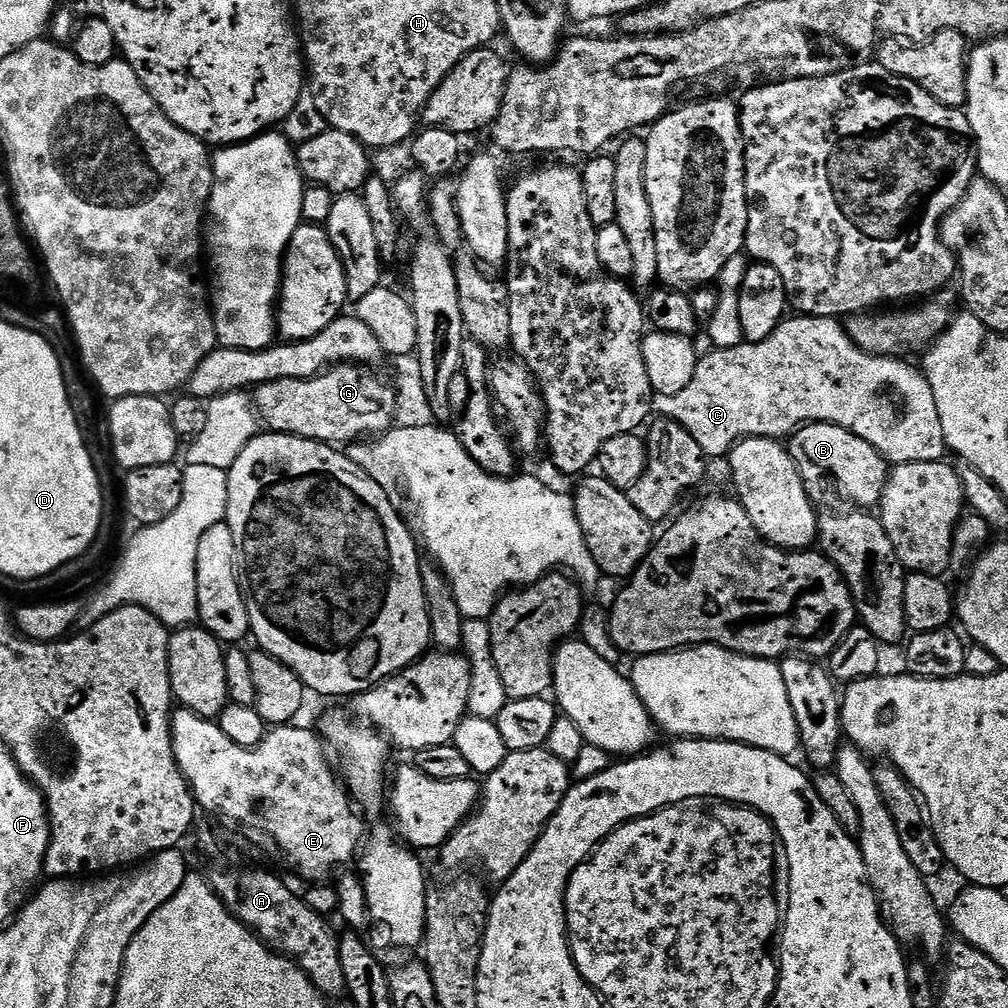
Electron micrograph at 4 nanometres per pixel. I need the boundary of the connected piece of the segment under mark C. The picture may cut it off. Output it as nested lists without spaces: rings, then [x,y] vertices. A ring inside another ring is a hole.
[[[792,314],[783,320],[762,342],[753,344],[751,342],[741,342],[733,348],[717,348],[708,350],[708,353],[701,355],[696,362],[694,378],[690,378],[690,383],[683,390],[678,390],[678,394],[666,394],[665,396],[656,396],[654,408],[657,413],[665,420],[678,422],[686,430],[690,430],[694,442],[702,446],[705,457],[712,456],[727,457],[732,451],[736,441],[743,440],[746,436],[769,436],[772,440],[791,437],[797,428],[805,424],[837,424],[870,442],[878,454],[882,454],[889,465],[909,464],[910,462],[926,462],[930,459],[928,452],[928,416],[930,420],[930,389],[928,386],[928,377],[924,375],[919,367],[911,368],[904,361],[904,358],[895,356],[882,356],[875,352],[867,352],[865,348],[860,348],[848,334],[847,327],[839,319],[831,316],[805,316],[803,314]]]

